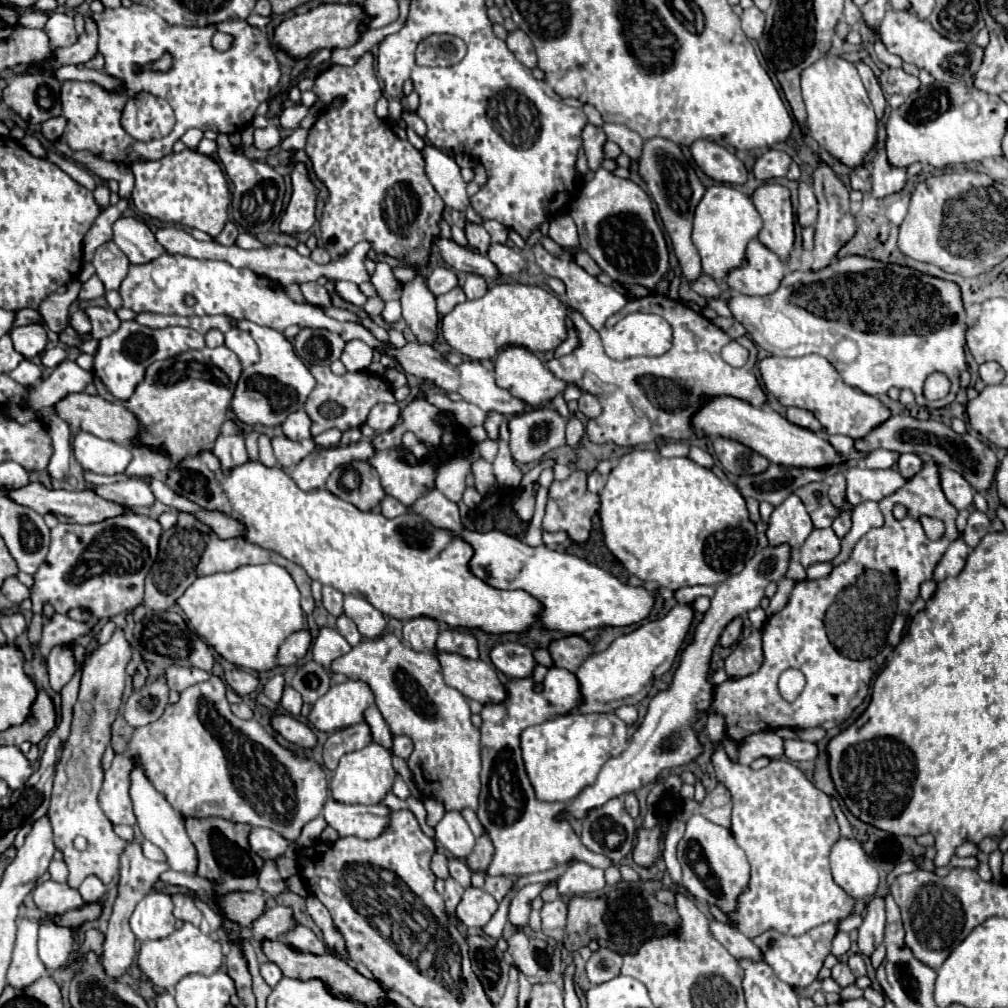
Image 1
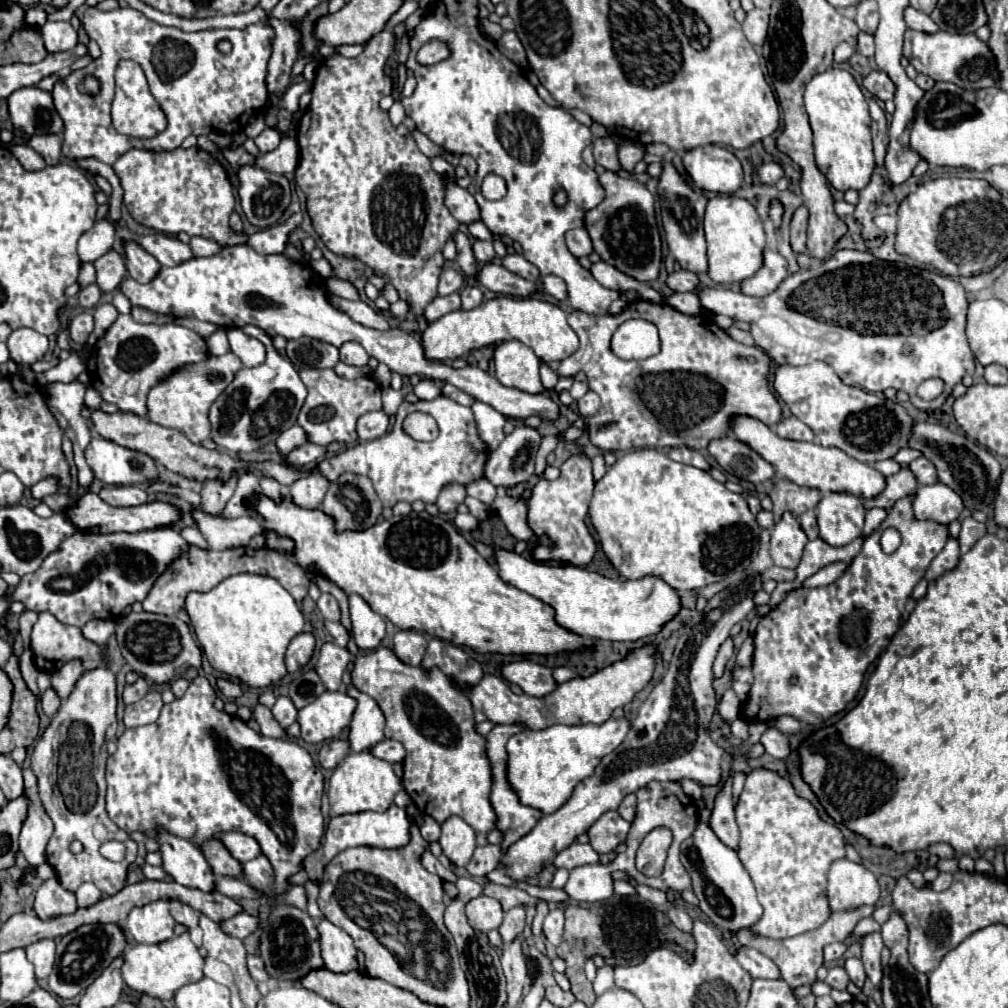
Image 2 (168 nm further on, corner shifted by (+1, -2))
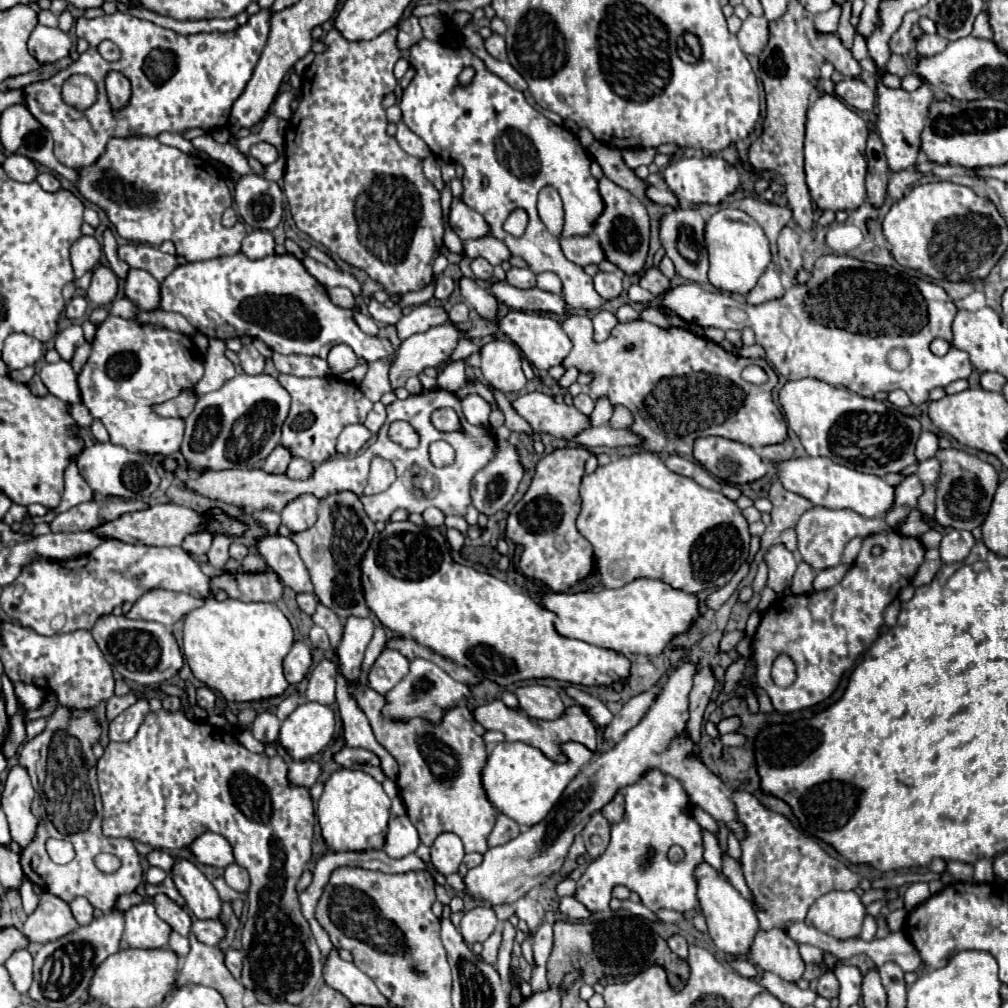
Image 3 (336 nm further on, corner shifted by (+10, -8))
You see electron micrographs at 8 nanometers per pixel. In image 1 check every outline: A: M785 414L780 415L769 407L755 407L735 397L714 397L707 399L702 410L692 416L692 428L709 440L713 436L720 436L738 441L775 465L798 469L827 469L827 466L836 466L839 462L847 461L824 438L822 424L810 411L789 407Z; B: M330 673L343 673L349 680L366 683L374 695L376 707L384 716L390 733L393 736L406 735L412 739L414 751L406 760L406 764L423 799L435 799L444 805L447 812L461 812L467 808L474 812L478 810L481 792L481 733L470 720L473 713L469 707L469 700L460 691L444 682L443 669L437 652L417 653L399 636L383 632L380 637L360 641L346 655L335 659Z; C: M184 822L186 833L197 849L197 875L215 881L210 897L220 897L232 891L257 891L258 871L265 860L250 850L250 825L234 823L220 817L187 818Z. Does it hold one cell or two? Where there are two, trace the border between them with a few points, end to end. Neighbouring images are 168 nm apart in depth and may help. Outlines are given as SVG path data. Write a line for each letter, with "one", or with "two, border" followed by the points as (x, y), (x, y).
A: two, border (785, 416), (786, 419), (799, 426), (822, 433)
B: one
C: one

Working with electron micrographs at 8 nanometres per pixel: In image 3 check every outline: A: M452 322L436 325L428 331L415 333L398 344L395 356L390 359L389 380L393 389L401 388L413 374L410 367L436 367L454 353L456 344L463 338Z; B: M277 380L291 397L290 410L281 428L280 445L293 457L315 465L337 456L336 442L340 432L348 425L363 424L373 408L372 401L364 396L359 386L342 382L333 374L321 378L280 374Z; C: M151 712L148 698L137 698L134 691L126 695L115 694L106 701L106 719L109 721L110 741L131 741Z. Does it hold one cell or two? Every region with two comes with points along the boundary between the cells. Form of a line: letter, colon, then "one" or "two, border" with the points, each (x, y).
A: one
B: one
C: two, border (137, 698), (124, 709), (110, 722)

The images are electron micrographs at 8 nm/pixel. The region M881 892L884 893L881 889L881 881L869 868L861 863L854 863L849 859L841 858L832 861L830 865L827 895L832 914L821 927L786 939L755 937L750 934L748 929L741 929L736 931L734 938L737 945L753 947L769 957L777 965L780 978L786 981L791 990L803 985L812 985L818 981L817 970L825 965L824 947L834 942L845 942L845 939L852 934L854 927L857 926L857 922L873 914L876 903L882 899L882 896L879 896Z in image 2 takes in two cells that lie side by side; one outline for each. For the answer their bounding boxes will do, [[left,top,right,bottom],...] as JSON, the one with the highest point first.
[[827,858,882,913],[734,905,876,990]]

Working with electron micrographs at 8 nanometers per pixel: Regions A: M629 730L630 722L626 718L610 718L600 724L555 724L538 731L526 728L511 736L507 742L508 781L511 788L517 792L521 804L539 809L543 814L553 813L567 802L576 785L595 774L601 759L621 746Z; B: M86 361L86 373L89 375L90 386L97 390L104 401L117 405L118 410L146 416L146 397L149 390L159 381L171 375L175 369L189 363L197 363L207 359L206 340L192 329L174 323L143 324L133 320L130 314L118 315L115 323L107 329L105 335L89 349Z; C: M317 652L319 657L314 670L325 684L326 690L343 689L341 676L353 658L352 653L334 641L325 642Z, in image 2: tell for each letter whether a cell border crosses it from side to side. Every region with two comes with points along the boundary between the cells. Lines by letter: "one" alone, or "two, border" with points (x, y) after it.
A: one
B: one
C: one

